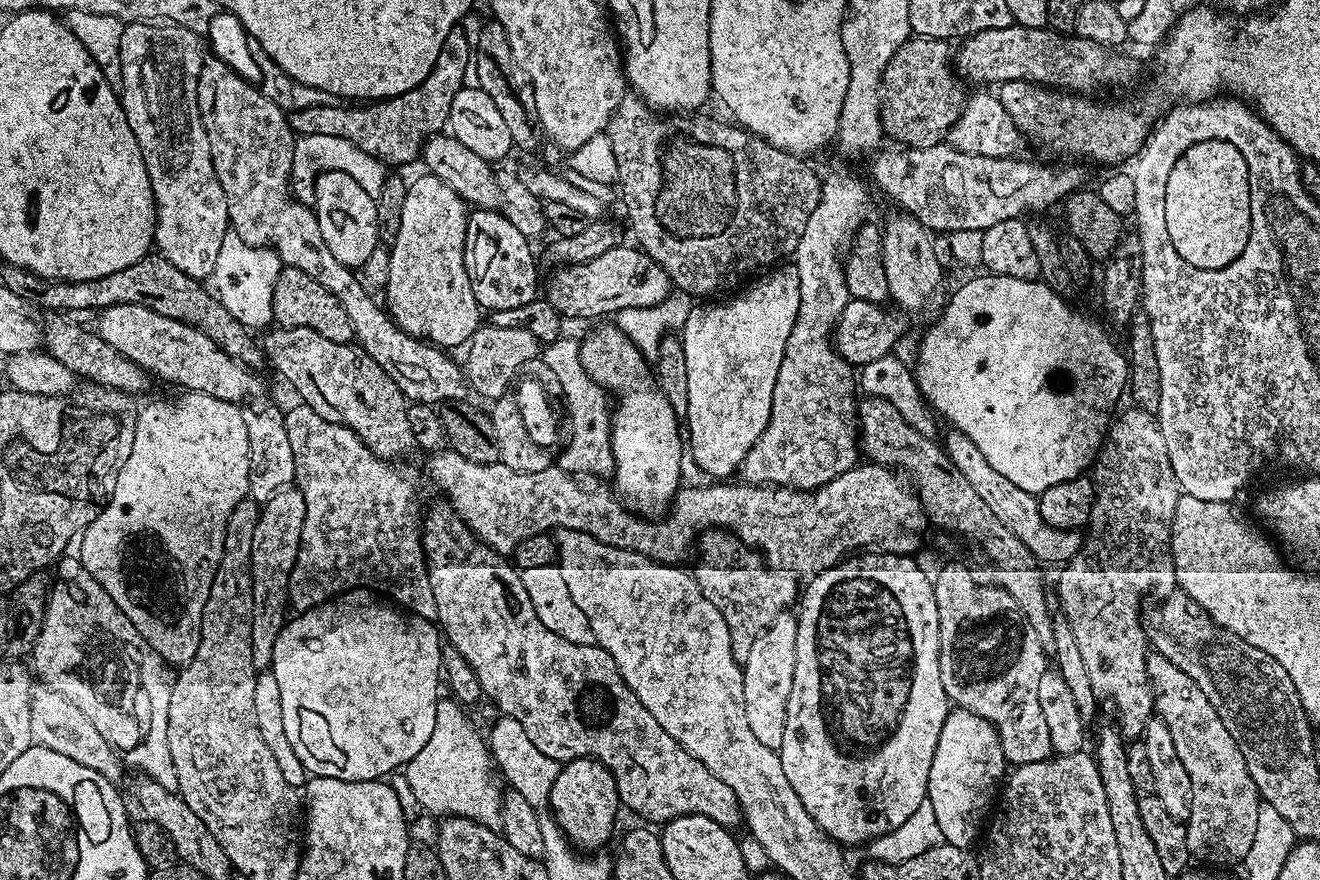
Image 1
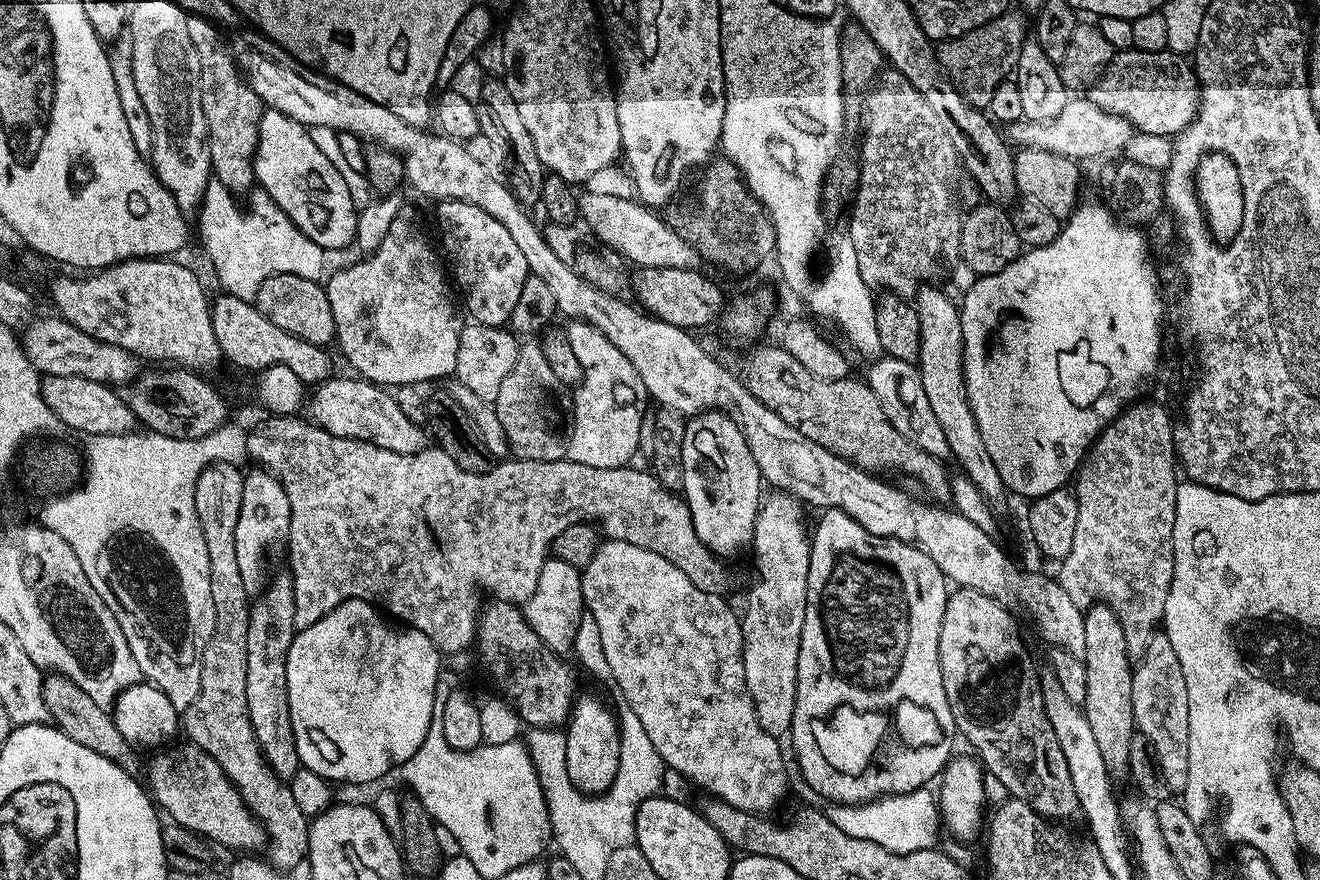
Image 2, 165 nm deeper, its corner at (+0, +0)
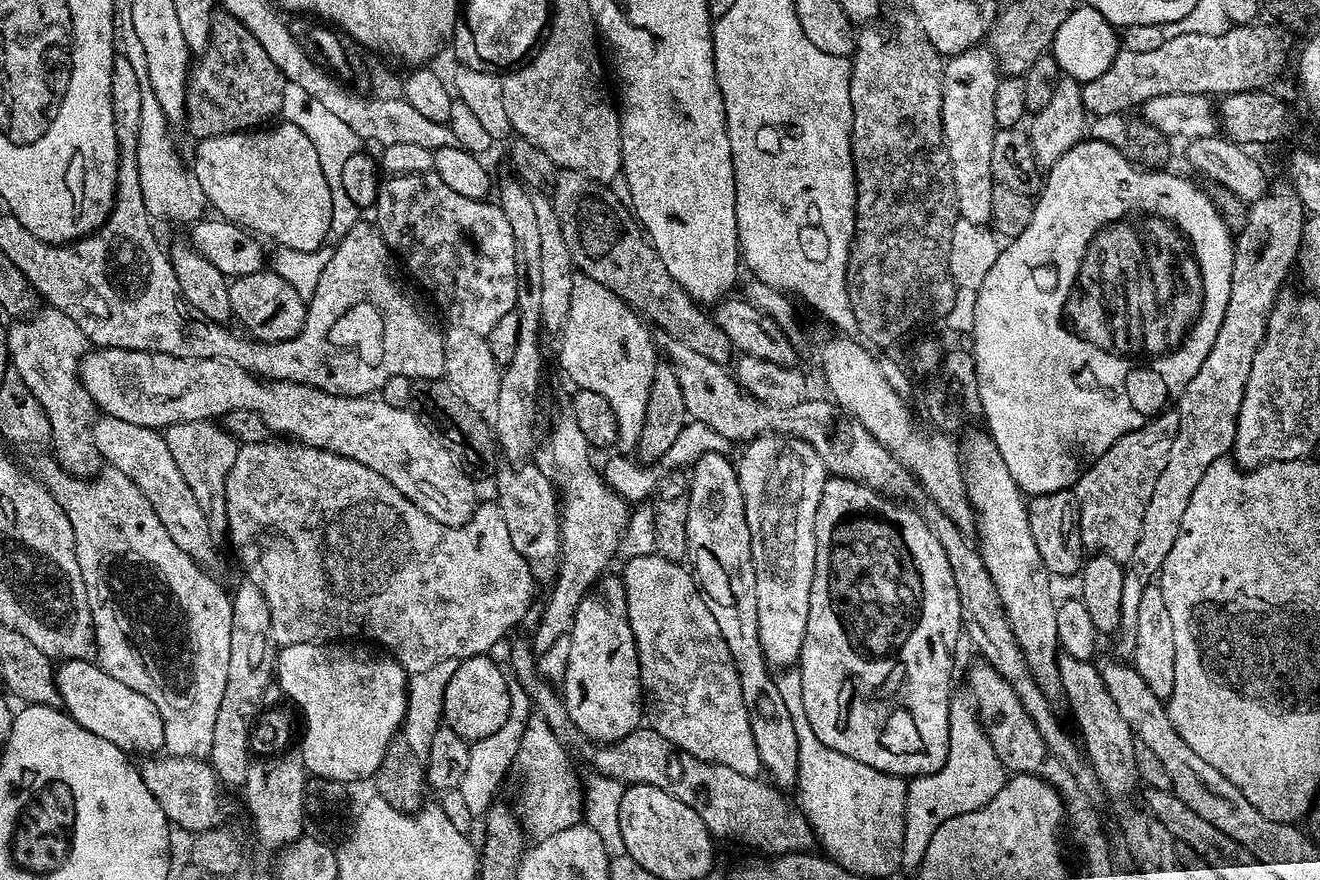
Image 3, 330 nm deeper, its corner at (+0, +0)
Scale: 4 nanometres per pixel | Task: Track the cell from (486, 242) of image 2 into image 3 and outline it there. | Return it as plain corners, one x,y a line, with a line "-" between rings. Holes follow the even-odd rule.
415,172
405,176
388,176
381,183
376,196
374,213
375,227
384,243
394,250
397,257
404,259
408,272
425,288
432,292
438,307
451,327
470,330
474,334
488,337
490,330
506,314
516,307
516,243
514,230
506,222
506,214
495,203
471,200
458,190
452,190
442,182
435,172

